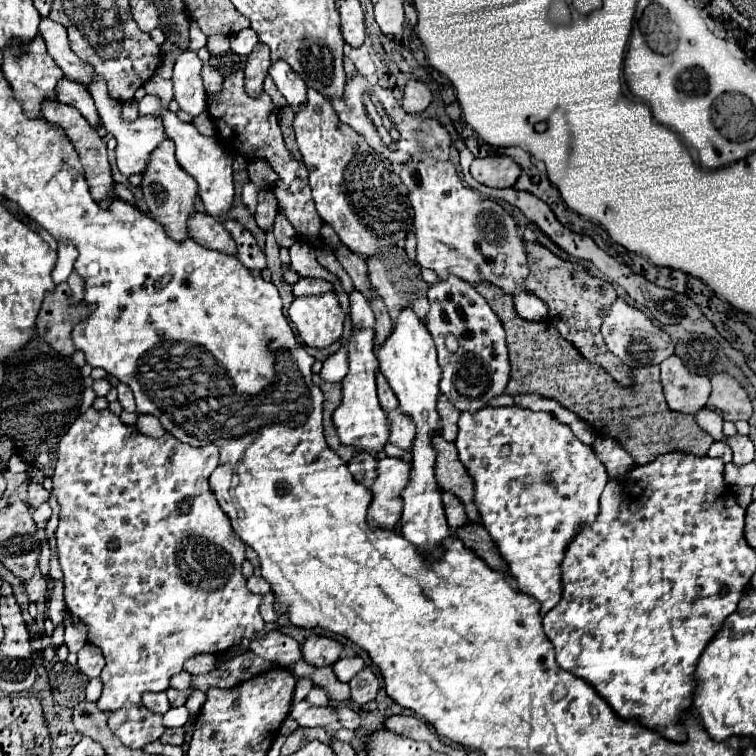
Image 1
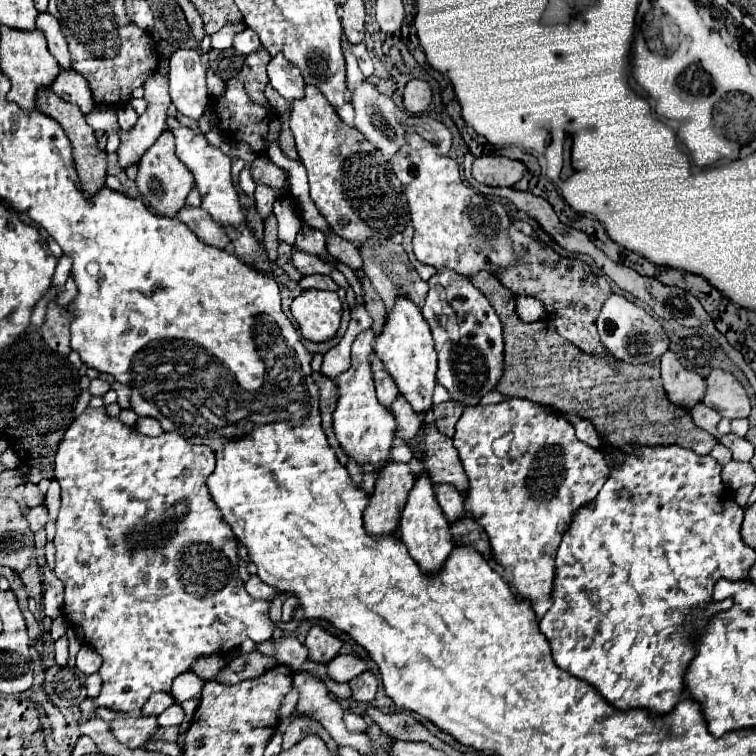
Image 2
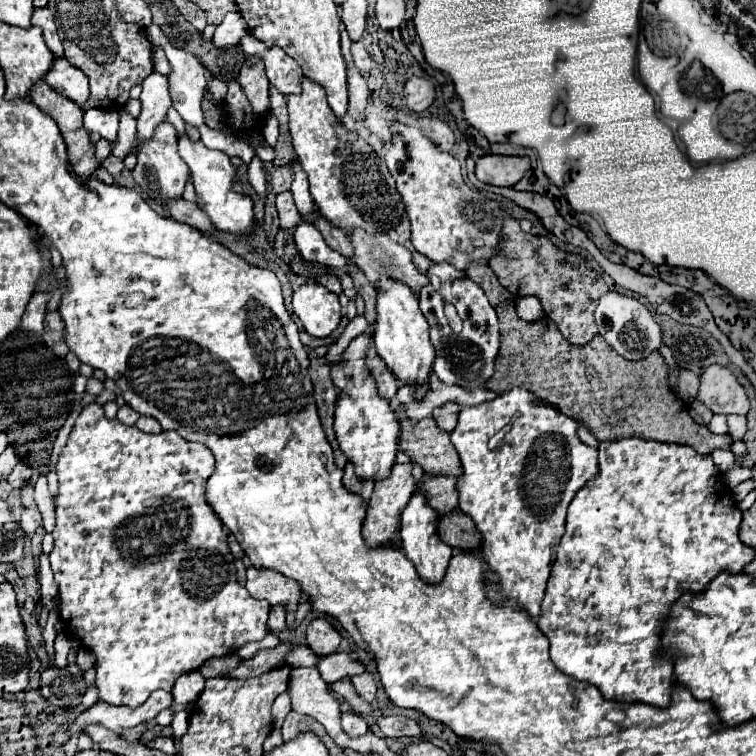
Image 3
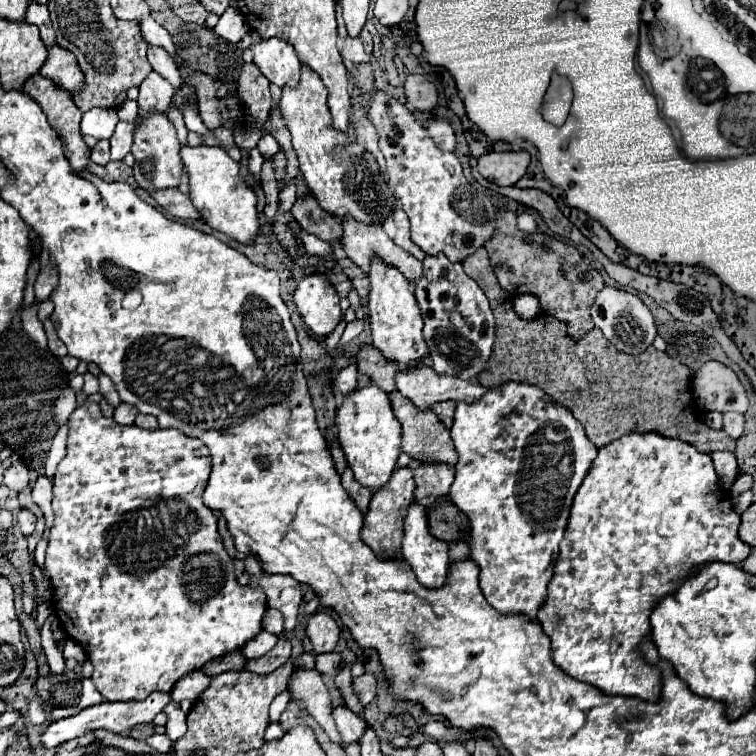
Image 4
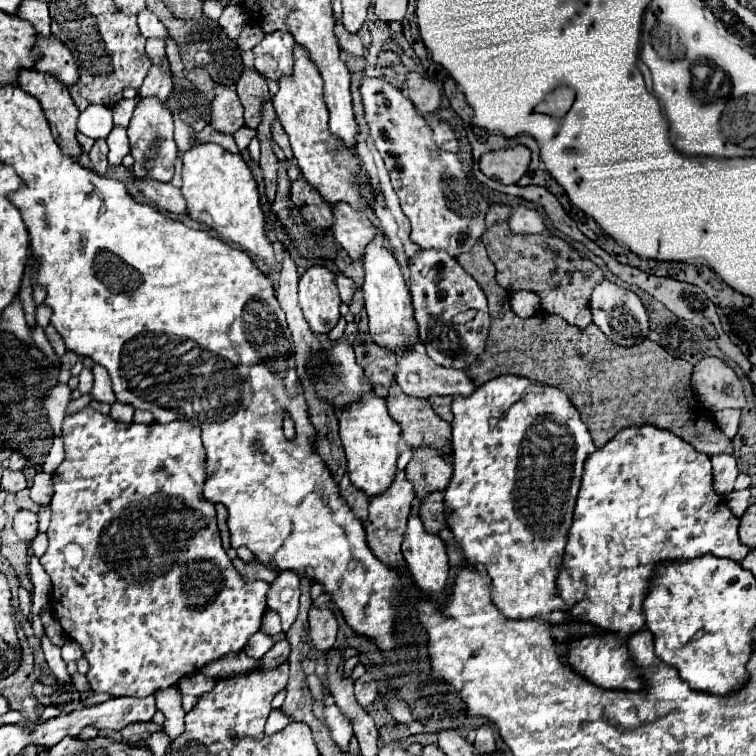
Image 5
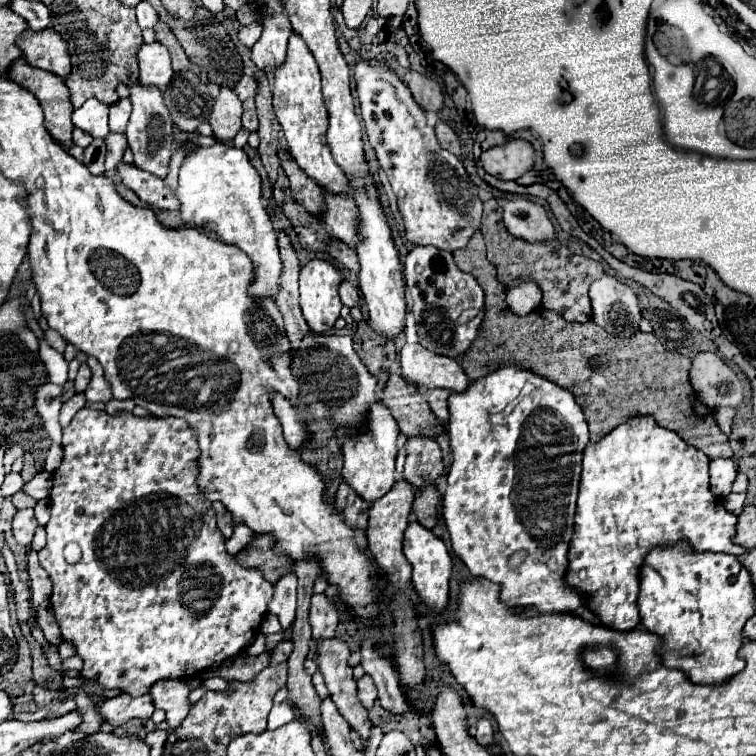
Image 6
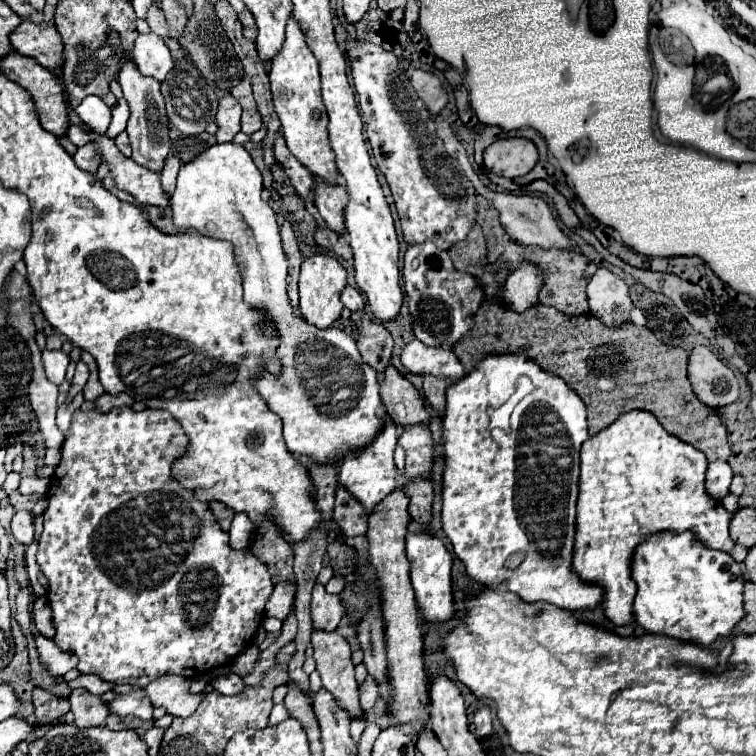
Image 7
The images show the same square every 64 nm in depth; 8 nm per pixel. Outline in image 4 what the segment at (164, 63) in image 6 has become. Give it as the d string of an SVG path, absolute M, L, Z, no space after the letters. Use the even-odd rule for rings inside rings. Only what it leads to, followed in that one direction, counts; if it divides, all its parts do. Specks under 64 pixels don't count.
M150 72L140 84L140 96L138 96L140 118L148 118L152 112L164 114L170 108L172 94L174 86L158 72Z

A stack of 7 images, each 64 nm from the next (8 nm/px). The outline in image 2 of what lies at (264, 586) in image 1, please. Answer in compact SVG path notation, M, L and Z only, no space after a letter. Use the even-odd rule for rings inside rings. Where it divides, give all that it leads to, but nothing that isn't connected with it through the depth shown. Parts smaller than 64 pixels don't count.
M252 574L250 580L246 582L246 590L248 590L250 596L262 598L262 600L268 600L268 598L272 598L274 594L278 594L278 590L274 590L274 588L268 586L268 584L264 584L256 574Z

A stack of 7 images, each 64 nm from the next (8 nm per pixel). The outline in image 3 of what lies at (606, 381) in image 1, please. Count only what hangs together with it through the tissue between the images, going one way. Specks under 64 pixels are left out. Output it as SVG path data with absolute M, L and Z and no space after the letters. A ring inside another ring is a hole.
M486 264L470 266L468 274L470 280L484 290L500 320L502 346L496 374L488 382L488 388L496 394L508 392L514 386L524 386L524 390L532 392L542 402L556 406L574 420L582 420L598 442L636 436L642 440L684 444L698 454L712 454L716 448L730 448L728 434L712 434L706 426L700 426L690 418L688 404L668 388L668 368L658 352L642 362L628 362L614 354L600 336L596 336L590 346L574 346L562 338L558 326L554 326L550 318L522 322L515 310L516 296L502 288Z

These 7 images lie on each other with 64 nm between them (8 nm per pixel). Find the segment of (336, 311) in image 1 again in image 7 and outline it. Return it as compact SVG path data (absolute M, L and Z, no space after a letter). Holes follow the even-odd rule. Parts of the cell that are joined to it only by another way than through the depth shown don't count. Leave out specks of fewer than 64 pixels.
M310 256L302 262L300 270L300 312L308 324L314 324L316 328L330 328L338 318L344 308L340 302L340 292L346 286L346 270L344 266L330 258L330 256Z

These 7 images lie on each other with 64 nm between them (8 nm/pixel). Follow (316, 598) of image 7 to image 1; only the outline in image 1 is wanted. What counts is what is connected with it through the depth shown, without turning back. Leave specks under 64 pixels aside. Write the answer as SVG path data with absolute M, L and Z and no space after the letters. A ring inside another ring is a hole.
M310 636L302 646L302 658L314 668L332 666L342 654L342 644L330 638Z

